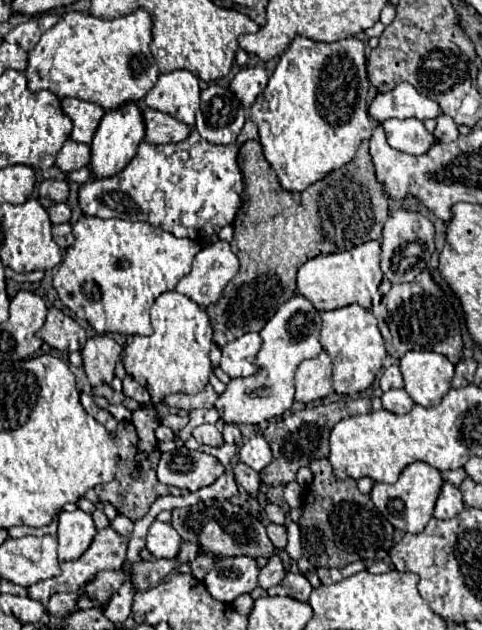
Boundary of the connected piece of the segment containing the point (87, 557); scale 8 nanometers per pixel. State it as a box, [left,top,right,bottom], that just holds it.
[27,526,127,600]

